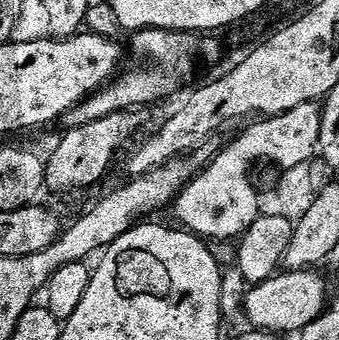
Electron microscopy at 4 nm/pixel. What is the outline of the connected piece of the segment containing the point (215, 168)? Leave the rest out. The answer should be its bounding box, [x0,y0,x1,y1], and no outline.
[173,102,322,241]

